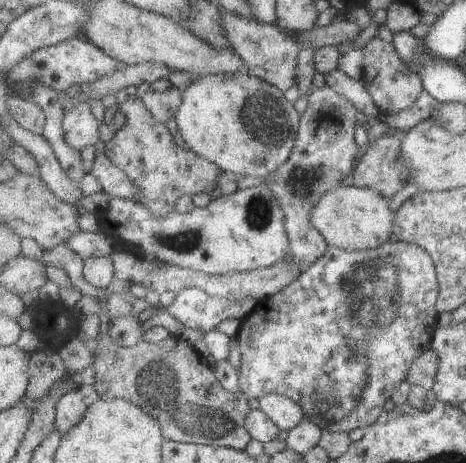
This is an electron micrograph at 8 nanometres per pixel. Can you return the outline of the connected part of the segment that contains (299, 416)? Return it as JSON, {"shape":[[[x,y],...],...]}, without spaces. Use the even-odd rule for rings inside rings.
{"shape":[[[271,393],[264,395],[259,400],[259,409],[264,411],[282,430],[290,432],[307,418],[304,409],[290,397]]]}

